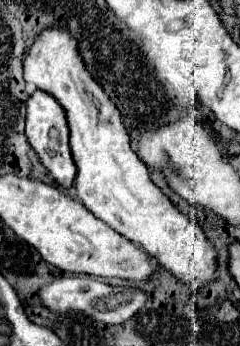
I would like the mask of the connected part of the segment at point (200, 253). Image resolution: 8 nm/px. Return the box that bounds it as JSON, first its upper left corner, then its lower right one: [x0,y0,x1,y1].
[23,30,215,288]

